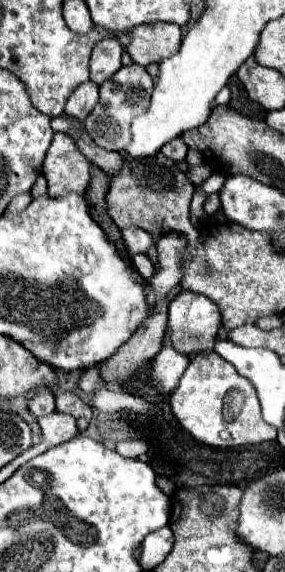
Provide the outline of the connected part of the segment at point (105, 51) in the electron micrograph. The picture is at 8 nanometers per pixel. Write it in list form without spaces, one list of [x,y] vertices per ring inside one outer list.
[[[116,38],[98,42],[90,56],[90,80],[96,84],[108,80],[122,66],[120,56],[122,56],[122,46]]]

